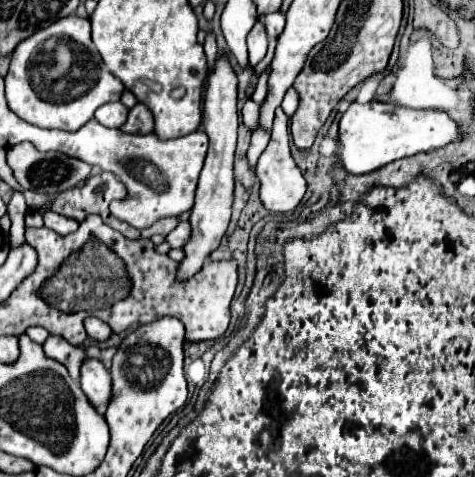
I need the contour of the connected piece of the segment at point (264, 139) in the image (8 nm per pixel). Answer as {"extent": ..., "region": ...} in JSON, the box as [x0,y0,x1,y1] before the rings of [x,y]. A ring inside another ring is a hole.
{"extent":[247,129,271,171],"region":[[[258,129],[251,135],[251,142],[247,151],[247,160],[250,163],[250,168],[255,171],[255,166],[259,156],[269,143],[271,132]]]}

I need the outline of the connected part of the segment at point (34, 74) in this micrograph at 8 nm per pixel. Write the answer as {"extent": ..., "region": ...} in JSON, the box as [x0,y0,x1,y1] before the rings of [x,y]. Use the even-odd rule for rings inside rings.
{"extent":[5,16,125,130],"region":[[[69,16],[53,22],[49,28],[43,28],[35,32],[33,36],[25,38],[21,44],[11,54],[11,64],[9,72],[5,76],[5,94],[7,94],[7,104],[9,108],[21,116],[23,120],[39,126],[39,128],[61,128],[61,130],[77,130],[85,126],[95,110],[107,102],[117,102],[121,98],[121,92],[125,90],[123,84],[105,68],[105,64],[99,60],[95,54],[95,44],[91,40],[91,22],[89,18],[79,18],[79,16]],[[49,38],[65,38],[71,42],[71,52],[73,52],[73,62],[71,70],[65,74],[71,78],[71,82],[65,86],[65,92],[61,96],[51,96],[47,82],[47,72],[45,70],[33,70],[35,56],[39,56],[43,44]]]}

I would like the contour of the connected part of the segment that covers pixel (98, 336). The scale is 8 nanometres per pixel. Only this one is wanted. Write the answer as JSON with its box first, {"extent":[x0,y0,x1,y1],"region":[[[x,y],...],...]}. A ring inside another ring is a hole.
{"extent":[85,316,111,342],"region":[[[93,316],[85,318],[85,330],[87,330],[87,336],[95,342],[105,342],[111,336],[111,328],[103,320],[93,318]]]}

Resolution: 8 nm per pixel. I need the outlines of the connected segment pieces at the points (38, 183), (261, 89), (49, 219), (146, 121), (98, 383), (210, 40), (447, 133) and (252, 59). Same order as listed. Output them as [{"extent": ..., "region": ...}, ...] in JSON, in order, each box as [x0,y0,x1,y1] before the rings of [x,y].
[{"extent":[7,142,93,196],"region":[[[29,142],[17,144],[17,146],[9,148],[7,150],[7,162],[9,162],[17,182],[25,190],[33,190],[33,192],[39,192],[39,194],[49,194],[49,196],[55,196],[55,194],[65,192],[69,188],[81,186],[91,176],[91,172],[93,172],[89,164],[85,164],[85,162],[81,162],[77,158],[65,156],[61,152],[39,152]]]},{"extent":[251,68,268,105],"region":[[[266,68],[265,71],[260,75],[257,87],[251,96],[251,99],[257,102],[259,105],[264,102],[267,96],[267,76],[268,70]]]},{"extent":[43,210,79,236],"region":[[[49,210],[43,214],[43,218],[45,218],[45,224],[47,224],[47,228],[55,230],[55,232],[57,232],[57,234],[61,234],[61,236],[73,234],[73,232],[79,228],[79,222],[77,222],[77,220],[65,218],[65,216],[61,216],[61,214],[55,214],[55,212],[49,212]]]},{"extent":[119,104,153,134],"region":[[[135,104],[129,110],[127,122],[119,130],[125,134],[149,134],[153,130],[153,116],[143,104]]]},{"extent":[81,358,111,408],"region":[[[87,358],[81,366],[81,390],[93,404],[93,408],[107,406],[111,400],[111,376],[99,360]]]},{"extent":[203,30,217,70],"region":[[[209,30],[205,42],[203,42],[203,48],[205,48],[205,56],[207,56],[207,62],[209,62],[209,70],[213,68],[213,62],[215,62],[215,54],[217,54],[217,40],[215,40],[215,34]]]},{"extent":[337,102,459,174],"region":[[[353,102],[339,122],[339,150],[337,164],[351,174],[373,172],[393,160],[413,156],[417,152],[437,150],[449,142],[459,140],[459,126],[441,110],[413,110],[385,102]]]},{"extent":[247,20,267,66],"region":[[[261,20],[255,22],[255,26],[251,28],[249,36],[247,36],[247,46],[249,46],[249,66],[257,66],[265,54],[267,54],[267,32]]]}]

